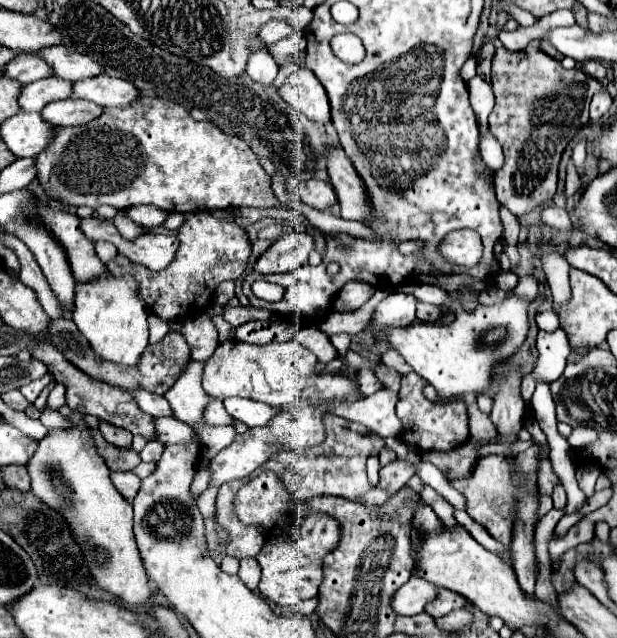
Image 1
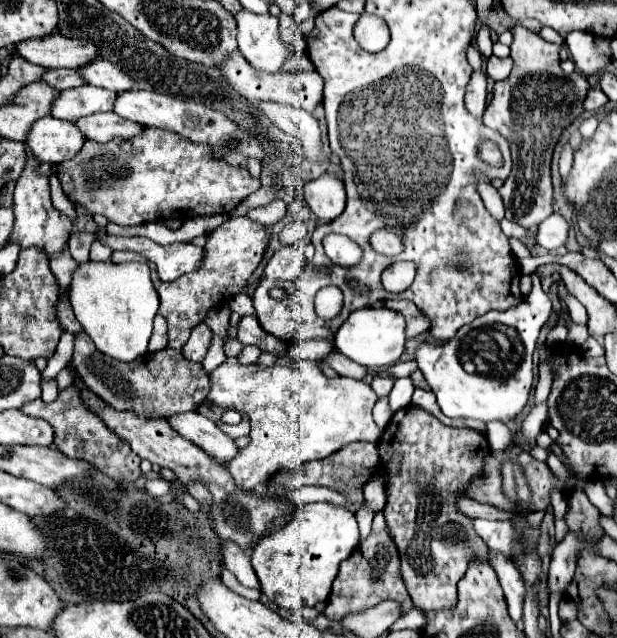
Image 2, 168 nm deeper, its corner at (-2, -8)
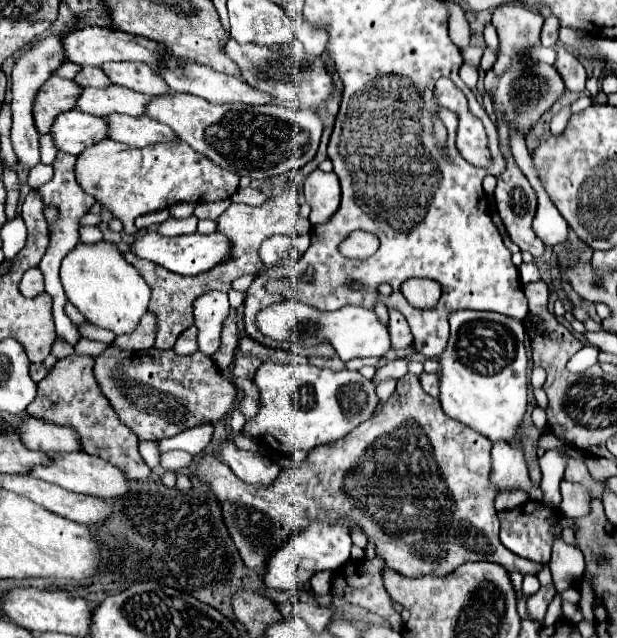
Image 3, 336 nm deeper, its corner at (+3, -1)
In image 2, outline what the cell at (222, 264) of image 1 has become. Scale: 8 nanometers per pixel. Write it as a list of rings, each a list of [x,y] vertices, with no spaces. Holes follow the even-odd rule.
[[[232,217],[208,235],[206,245],[204,245],[204,261],[200,263],[200,269],[196,269],[196,273],[182,275],[172,283],[160,281],[157,271],[155,272],[156,266],[139,253],[114,251],[112,263],[146,262],[152,267],[152,283],[160,297],[158,313],[168,321],[168,337],[170,337],[168,347],[180,349],[188,341],[190,331],[198,323],[204,321],[204,317],[208,315],[208,309],[212,309],[220,303],[226,303],[226,299],[234,297],[236,293],[240,293],[246,287],[250,275],[262,261],[268,239],[270,239],[270,233],[266,227],[250,221],[248,217]]]

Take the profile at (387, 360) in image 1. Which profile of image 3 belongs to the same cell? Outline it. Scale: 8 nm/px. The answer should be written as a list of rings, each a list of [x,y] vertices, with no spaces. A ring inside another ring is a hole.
[[[423,372],[423,374],[419,376],[419,380],[421,380],[421,386],[423,386],[423,390],[425,390],[427,394],[431,394],[433,398],[439,396],[439,378],[437,378],[437,374],[427,374],[427,372]]]

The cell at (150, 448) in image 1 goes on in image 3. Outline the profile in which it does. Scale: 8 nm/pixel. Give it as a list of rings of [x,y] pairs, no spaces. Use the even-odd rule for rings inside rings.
[[[203,424],[203,426],[195,426],[191,430],[185,430],[173,438],[161,440],[159,448],[161,448],[161,452],[179,448],[179,450],[187,450],[193,456],[199,456],[209,448],[211,440],[213,440],[213,426]]]

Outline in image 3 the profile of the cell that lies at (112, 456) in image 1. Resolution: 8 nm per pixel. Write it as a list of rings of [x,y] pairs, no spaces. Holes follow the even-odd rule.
[[[57,338],[55,344],[53,344],[53,350],[51,350],[51,354],[57,356],[57,358],[65,358],[71,352],[73,352],[73,346],[69,342],[65,342],[63,338]]]

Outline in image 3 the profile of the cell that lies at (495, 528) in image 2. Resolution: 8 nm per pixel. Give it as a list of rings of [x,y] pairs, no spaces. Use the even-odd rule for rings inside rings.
[[[529,500],[513,510],[505,510],[505,512],[499,512],[499,522],[501,522],[501,542],[505,548],[509,548],[513,554],[521,556],[521,558],[527,558],[527,560],[533,560],[533,562],[549,562],[549,554],[551,554],[551,546],[553,546],[553,540],[555,538],[561,538],[561,518],[563,514],[555,508],[549,508],[541,502],[535,502],[535,500]]]

